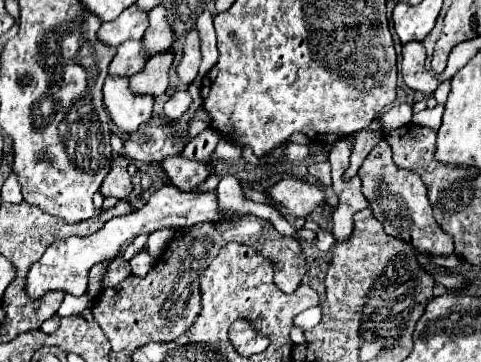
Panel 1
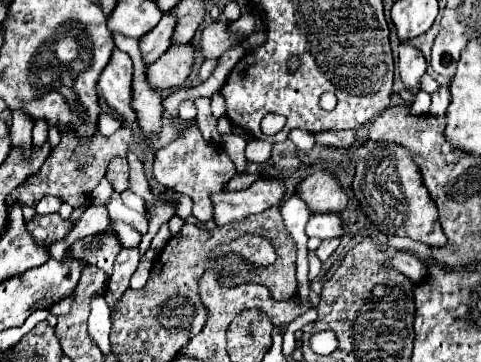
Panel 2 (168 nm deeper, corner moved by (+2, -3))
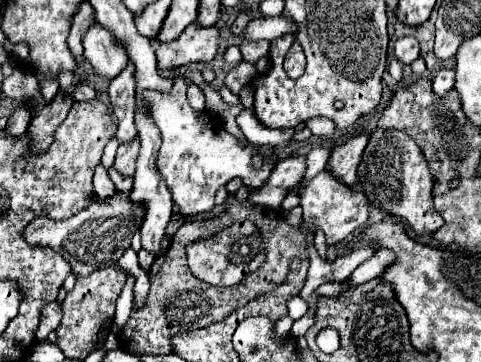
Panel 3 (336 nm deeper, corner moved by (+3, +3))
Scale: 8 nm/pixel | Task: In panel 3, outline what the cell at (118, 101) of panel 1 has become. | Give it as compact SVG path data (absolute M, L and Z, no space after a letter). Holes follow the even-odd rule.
M91 24L83 36L85 58L91 62L97 74L113 80L127 66L127 52L119 40L101 24Z

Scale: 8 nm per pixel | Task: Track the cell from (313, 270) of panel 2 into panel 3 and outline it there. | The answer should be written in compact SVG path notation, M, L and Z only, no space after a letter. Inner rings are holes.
M293 296L293 298L288 301L287 308L289 308L291 318L293 318L293 320L299 320L299 318L307 312L307 302L300 296Z

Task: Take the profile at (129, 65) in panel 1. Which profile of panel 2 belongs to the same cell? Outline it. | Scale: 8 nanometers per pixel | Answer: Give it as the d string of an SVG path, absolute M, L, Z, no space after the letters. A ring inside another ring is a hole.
M166 12L162 20L156 24L156 28L152 28L148 34L144 34L138 40L142 50L142 60L146 62L146 66L156 62L170 48L170 36L174 32L174 26L176 26L176 20Z

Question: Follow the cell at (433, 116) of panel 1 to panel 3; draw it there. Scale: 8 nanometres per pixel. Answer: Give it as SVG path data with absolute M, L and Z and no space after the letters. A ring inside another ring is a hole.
M439 70L433 78L433 88L435 88L435 94L443 96L447 94L455 84L455 70Z

